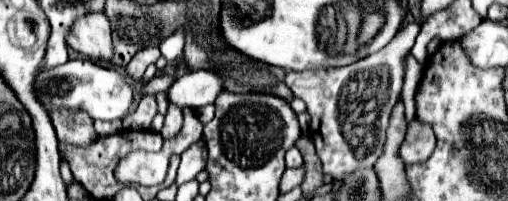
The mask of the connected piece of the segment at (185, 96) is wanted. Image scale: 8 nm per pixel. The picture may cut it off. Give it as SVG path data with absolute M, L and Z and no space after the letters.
M188 71L178 77L178 81L166 91L168 101L178 107L204 107L216 101L216 97L224 91L224 81L212 71Z

